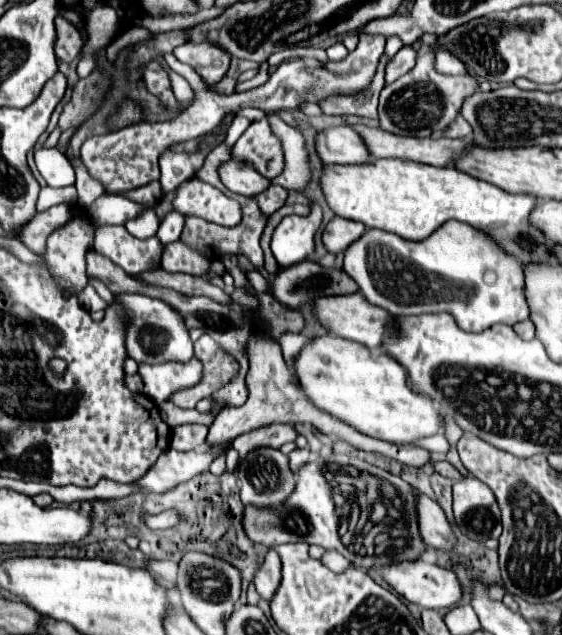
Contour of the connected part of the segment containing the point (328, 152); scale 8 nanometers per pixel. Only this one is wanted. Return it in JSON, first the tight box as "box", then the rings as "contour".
{"box":[317,126,375,164],"contour":[[[349,126],[319,132],[317,150],[325,164],[373,164],[375,160],[365,140]]]}

